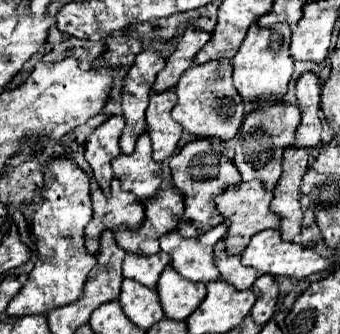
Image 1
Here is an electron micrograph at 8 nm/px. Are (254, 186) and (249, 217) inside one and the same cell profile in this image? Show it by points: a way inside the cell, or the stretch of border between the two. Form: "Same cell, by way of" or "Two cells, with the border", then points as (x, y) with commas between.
Same cell, by way of (259, 190)

